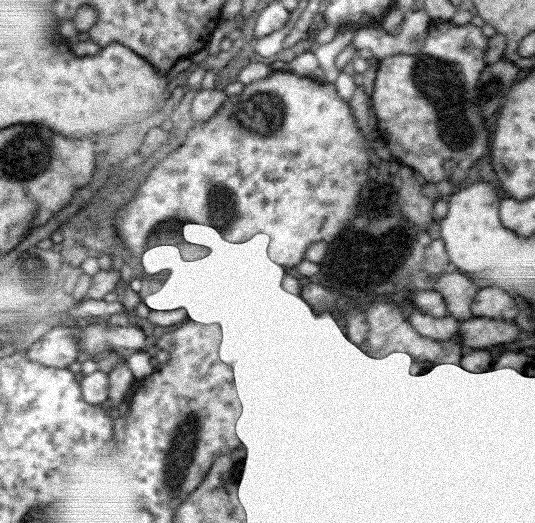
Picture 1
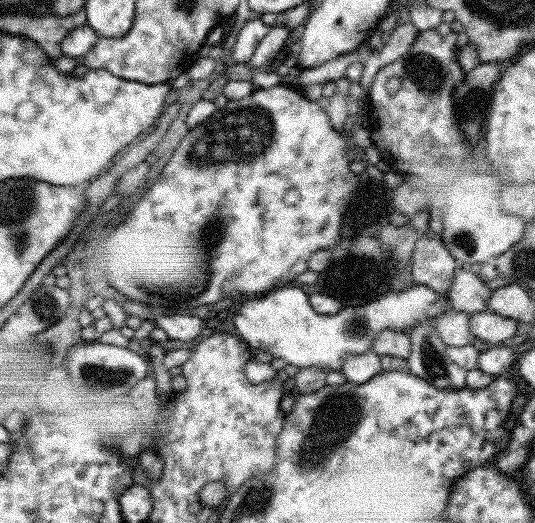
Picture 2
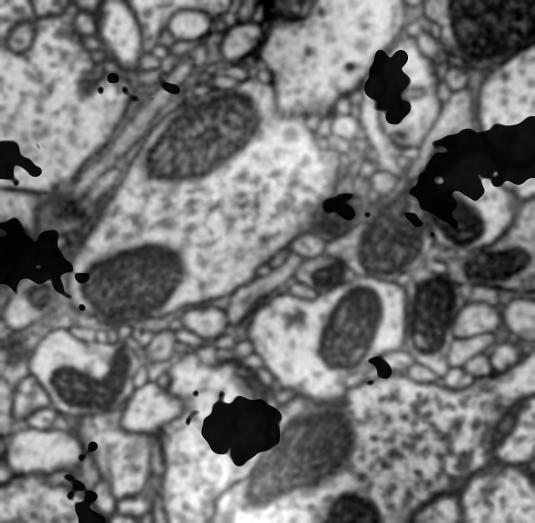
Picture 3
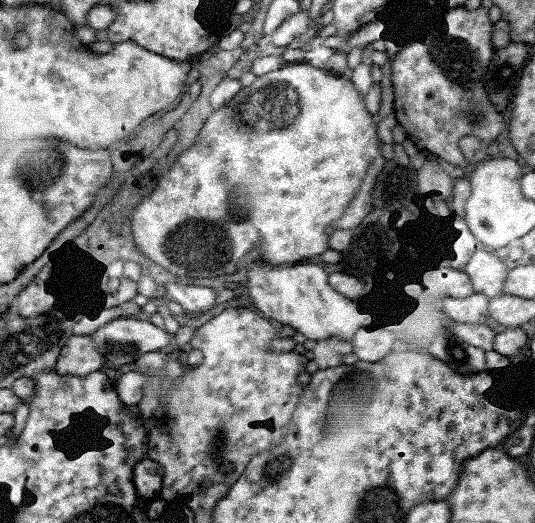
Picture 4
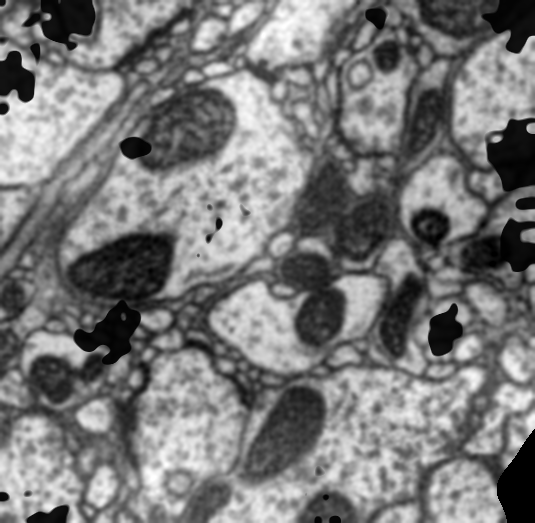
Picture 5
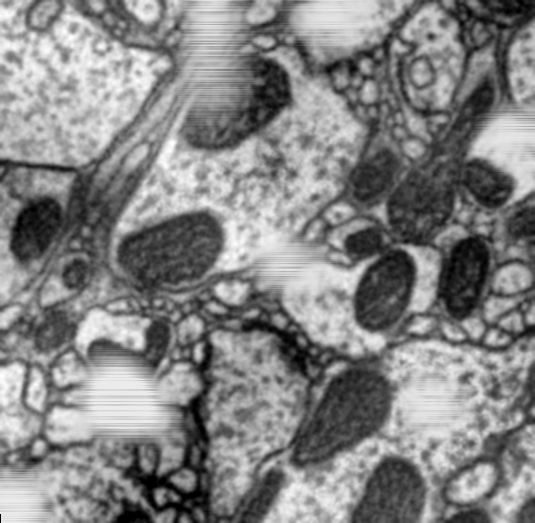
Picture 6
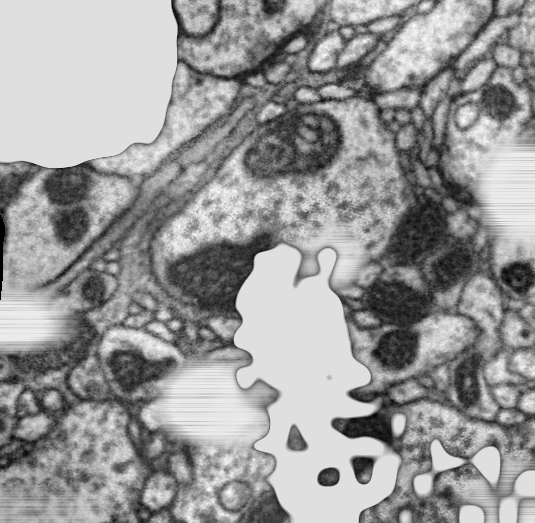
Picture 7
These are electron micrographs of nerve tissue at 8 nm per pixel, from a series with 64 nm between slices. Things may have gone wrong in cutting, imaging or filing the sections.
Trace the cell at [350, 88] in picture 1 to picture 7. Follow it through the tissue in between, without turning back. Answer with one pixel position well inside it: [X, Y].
[406, 138]

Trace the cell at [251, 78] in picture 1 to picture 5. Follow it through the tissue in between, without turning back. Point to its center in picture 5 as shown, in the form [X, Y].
[193, 77]

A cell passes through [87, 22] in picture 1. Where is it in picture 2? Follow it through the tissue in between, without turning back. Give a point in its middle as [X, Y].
[80, 41]

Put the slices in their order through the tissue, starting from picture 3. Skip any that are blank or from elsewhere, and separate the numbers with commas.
3, 6, 5, 7, 2, 4, 1

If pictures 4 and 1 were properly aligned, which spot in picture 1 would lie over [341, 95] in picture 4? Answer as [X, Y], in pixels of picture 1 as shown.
[324, 106]

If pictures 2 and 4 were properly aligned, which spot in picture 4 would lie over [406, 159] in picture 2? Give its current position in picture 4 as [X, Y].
[429, 138]

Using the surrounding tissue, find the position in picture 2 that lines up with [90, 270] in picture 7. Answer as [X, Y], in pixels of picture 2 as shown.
[41, 287]

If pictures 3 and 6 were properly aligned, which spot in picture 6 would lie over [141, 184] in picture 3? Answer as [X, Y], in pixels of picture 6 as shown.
[169, 156]

